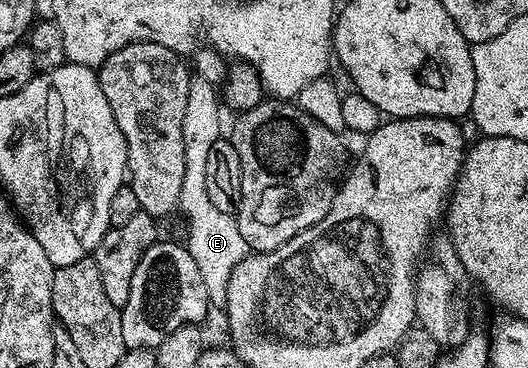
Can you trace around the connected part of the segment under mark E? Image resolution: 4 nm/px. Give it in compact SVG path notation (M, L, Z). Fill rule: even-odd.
M193 75L188 84L188 108L184 108L184 184L180 184L180 198L177 209L186 217L186 239L184 245L187 252L196 260L196 268L200 268L200 276L204 279L204 288L208 288L210 305L222 308L228 296L228 280L236 268L251 253L250 245L240 236L237 217L220 212L212 199L208 197L206 183L206 165L208 151L223 137L222 118L218 115L220 94L213 84L203 77Z

